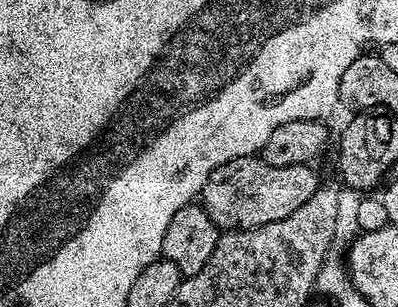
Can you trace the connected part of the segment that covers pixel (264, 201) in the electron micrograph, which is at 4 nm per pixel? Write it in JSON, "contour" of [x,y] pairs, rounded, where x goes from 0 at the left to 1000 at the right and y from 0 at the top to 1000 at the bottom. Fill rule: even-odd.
{"contour":[[[646,505],[603,511],[580,518],[570,531],[540,544],[540,557],[530,557],[520,596],[505,612],[500,664],[520,687],[520,700],[530,700],[548,749],[638,746],[661,739],[671,726],[701,726],[701,713],[721,713],[721,700],[731,700],[731,687],[751,687],[751,674],[761,674],[761,661],[771,661],[771,648],[781,648],[781,635],[791,635],[799,599],[796,564],[776,537],[681,544]]]}

